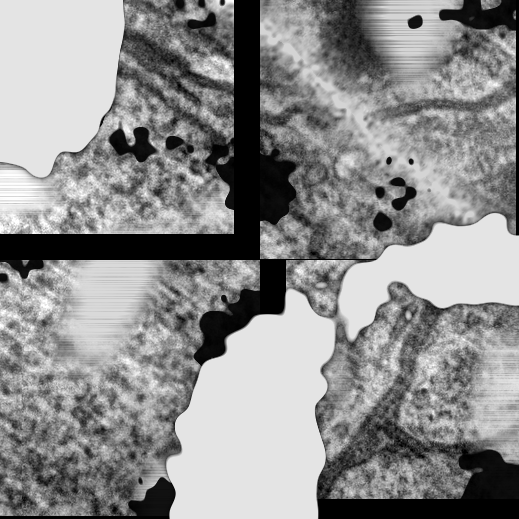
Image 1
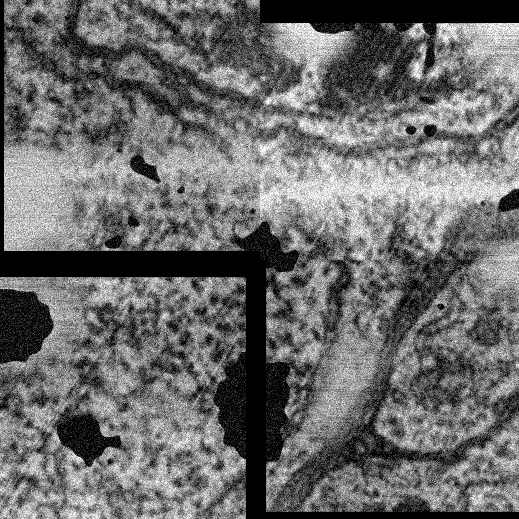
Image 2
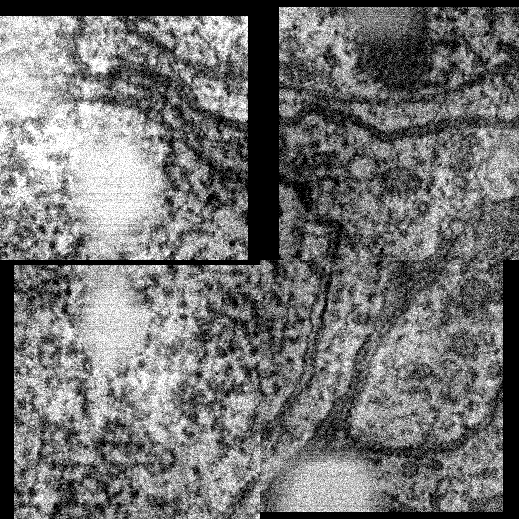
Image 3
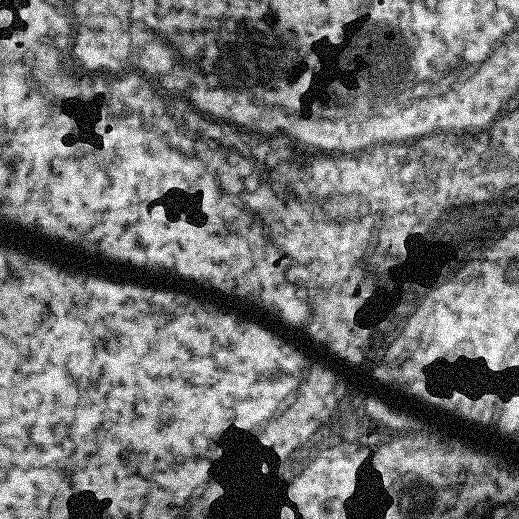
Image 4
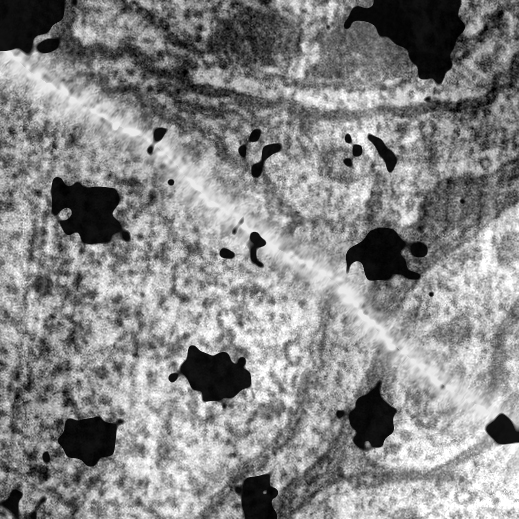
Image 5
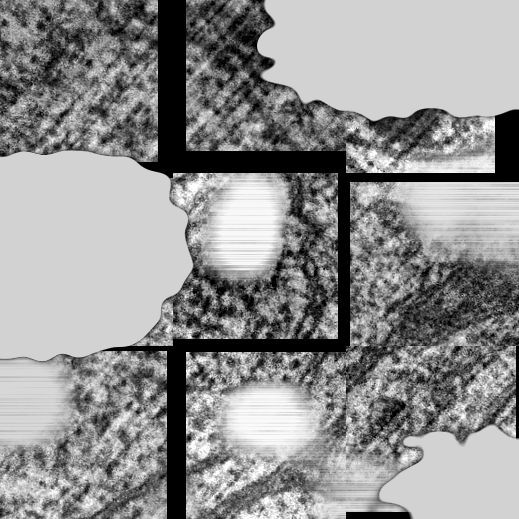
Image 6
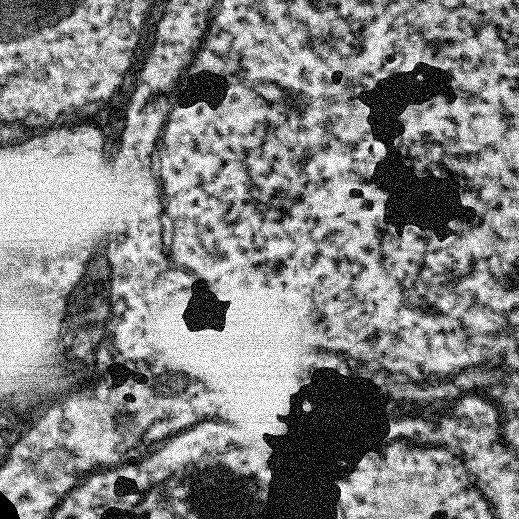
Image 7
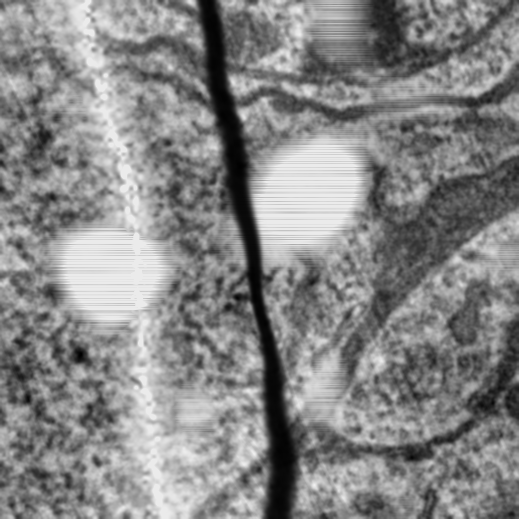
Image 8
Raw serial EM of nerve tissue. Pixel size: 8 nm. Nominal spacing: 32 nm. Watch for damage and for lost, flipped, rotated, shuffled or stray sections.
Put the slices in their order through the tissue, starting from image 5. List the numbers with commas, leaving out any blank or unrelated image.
5, 4, 2, 8, 1, 6, 3, 7

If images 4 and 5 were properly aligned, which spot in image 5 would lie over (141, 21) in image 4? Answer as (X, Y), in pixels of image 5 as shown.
(135, 4)

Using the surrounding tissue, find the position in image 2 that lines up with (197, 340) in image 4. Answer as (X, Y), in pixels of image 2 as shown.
(183, 381)

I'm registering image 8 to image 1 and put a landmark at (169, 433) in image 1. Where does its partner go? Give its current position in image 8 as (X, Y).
(171, 415)

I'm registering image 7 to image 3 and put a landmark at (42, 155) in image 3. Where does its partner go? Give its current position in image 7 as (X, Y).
(494, 301)

